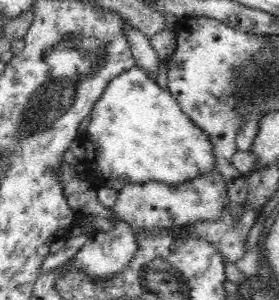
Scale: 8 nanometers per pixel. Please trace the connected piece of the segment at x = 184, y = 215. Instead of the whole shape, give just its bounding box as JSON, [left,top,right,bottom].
[112,167,228,229]

